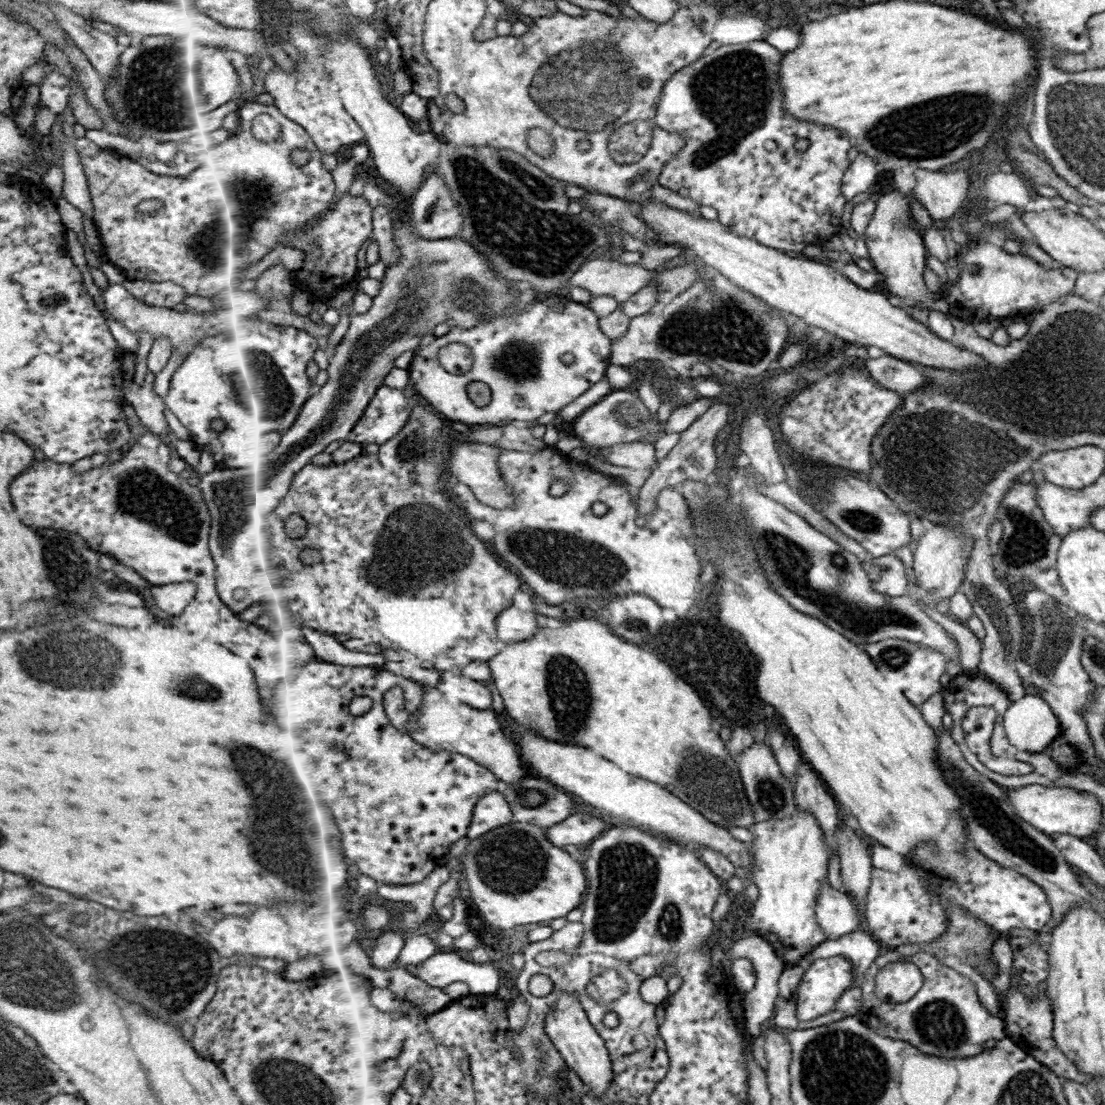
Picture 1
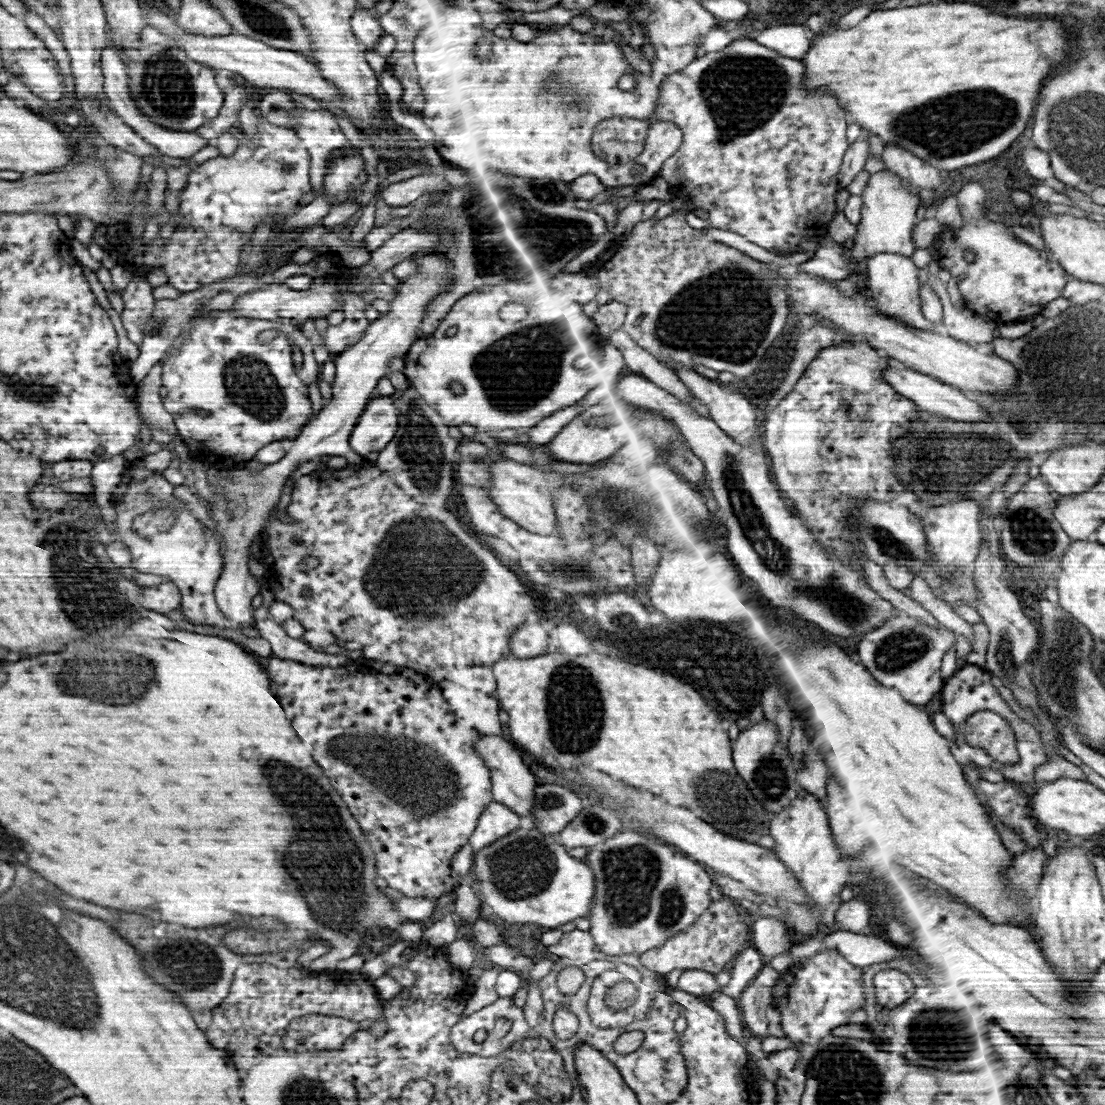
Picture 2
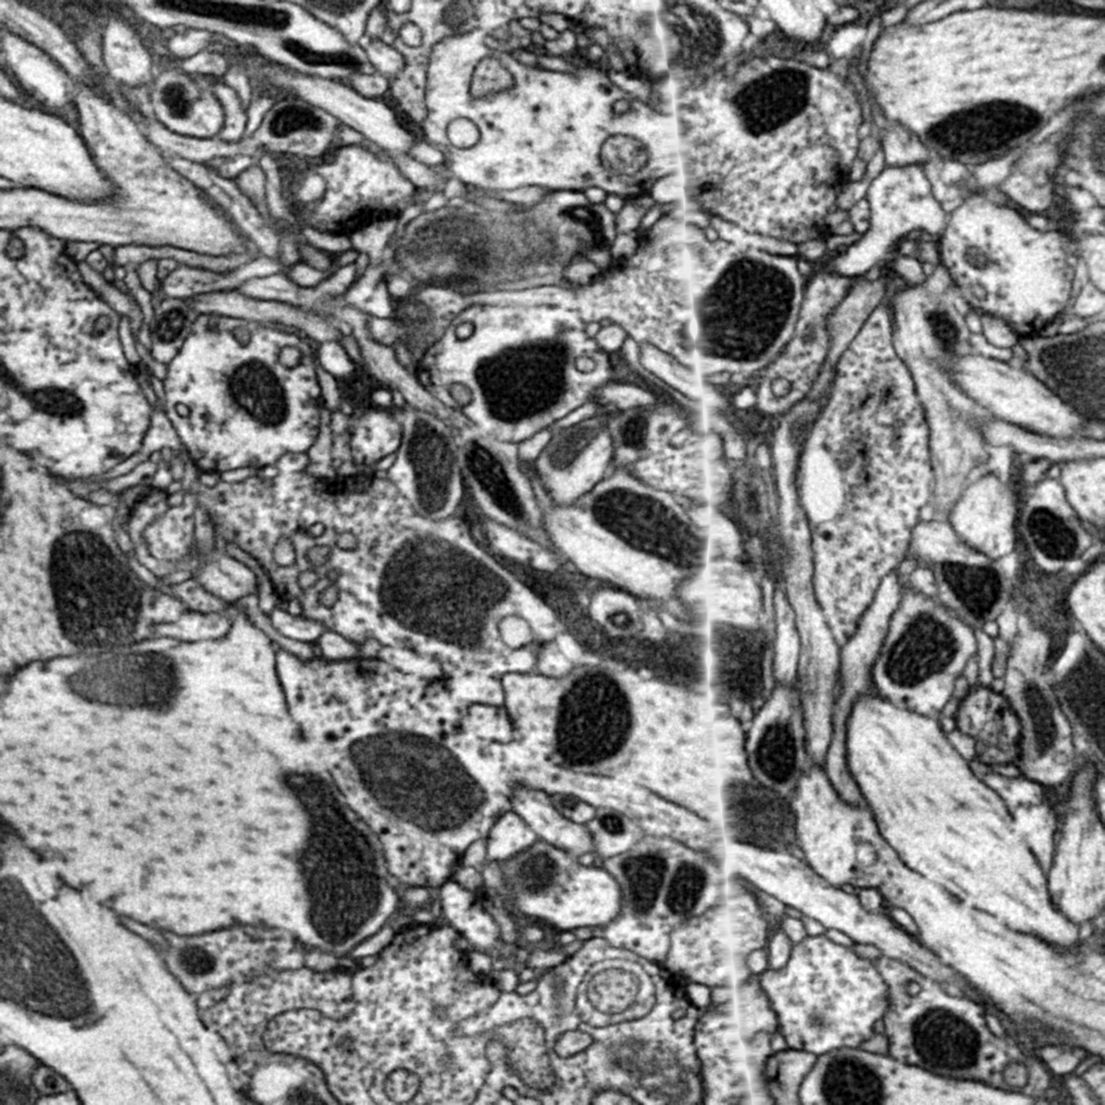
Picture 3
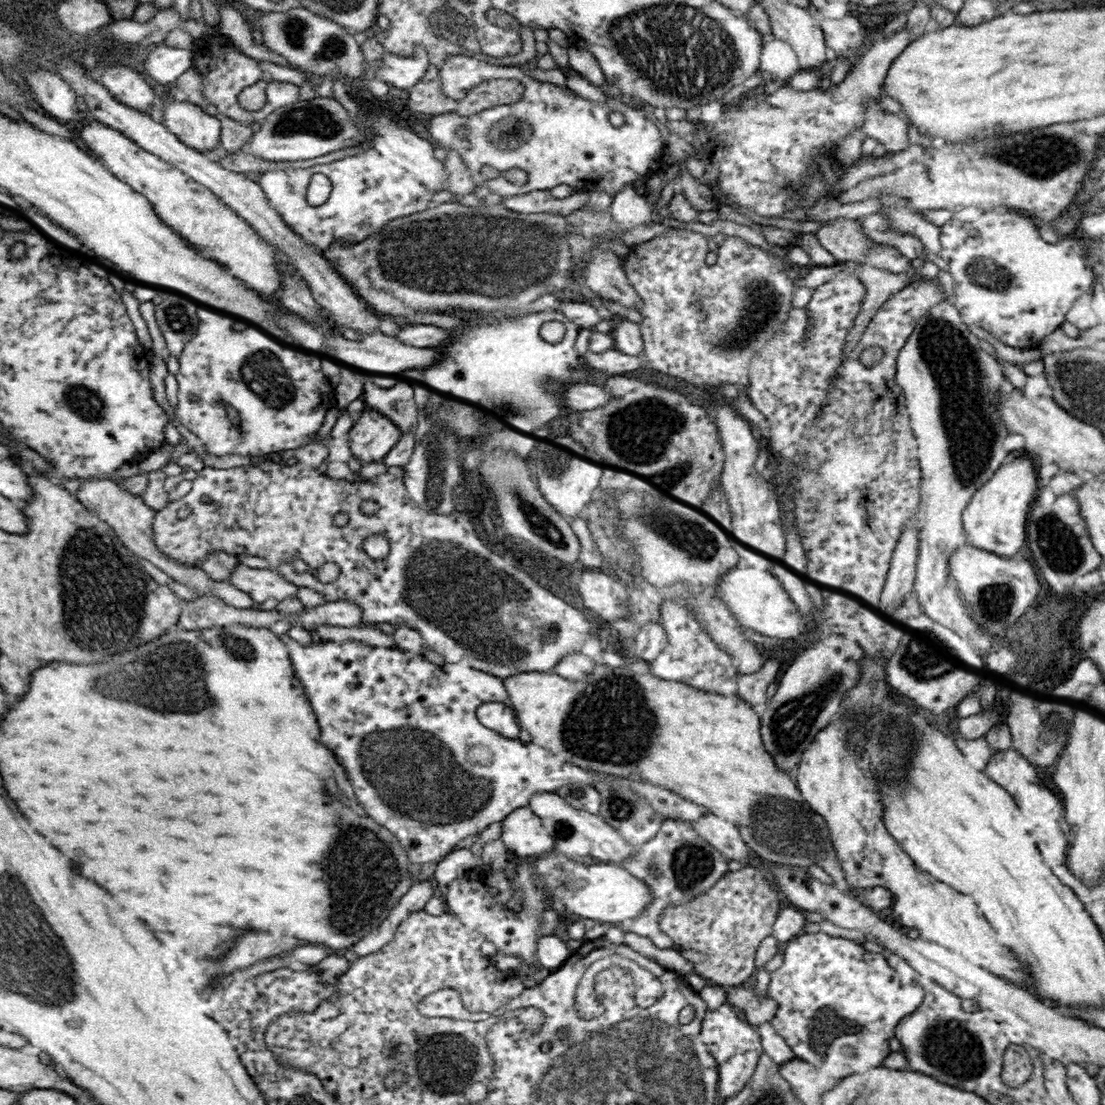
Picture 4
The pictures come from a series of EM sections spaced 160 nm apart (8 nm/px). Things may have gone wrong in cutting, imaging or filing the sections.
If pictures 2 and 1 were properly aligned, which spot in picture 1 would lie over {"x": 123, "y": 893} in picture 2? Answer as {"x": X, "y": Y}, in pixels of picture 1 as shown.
{"x": 115, "y": 889}

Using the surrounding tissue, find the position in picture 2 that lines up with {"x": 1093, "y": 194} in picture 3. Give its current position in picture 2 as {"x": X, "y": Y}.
{"x": 1084, "y": 189}

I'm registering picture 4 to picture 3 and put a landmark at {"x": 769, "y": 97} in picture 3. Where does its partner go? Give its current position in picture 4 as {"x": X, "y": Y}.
{"x": 767, "y": 105}

